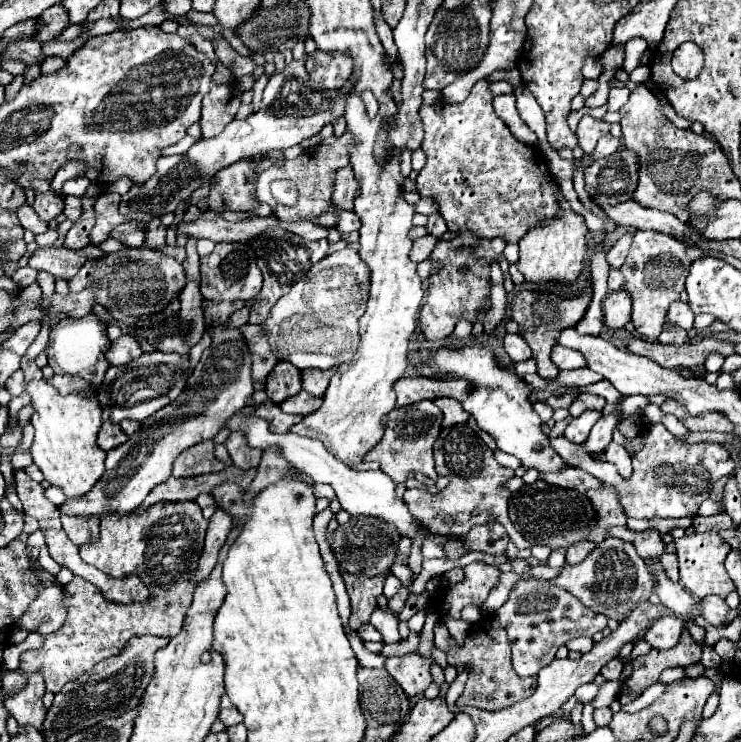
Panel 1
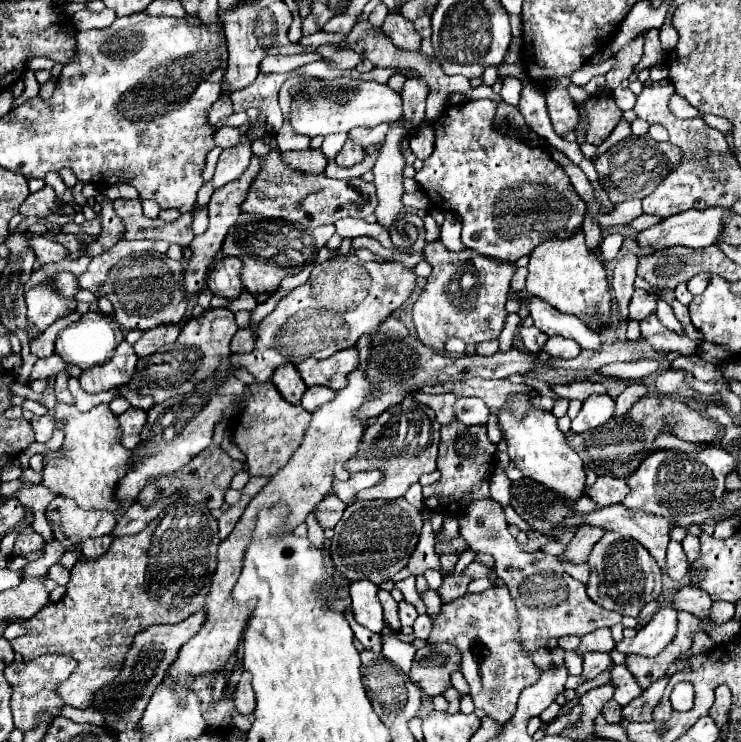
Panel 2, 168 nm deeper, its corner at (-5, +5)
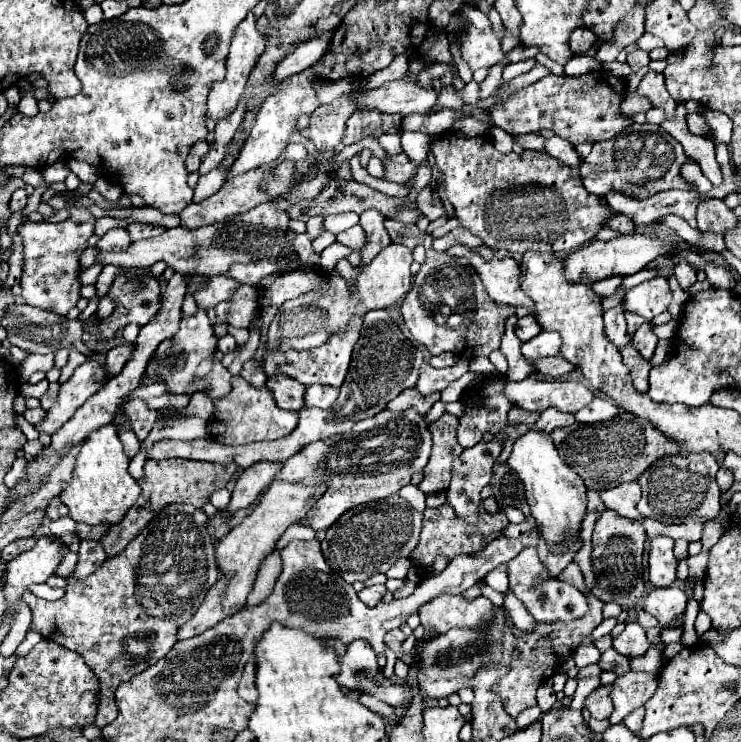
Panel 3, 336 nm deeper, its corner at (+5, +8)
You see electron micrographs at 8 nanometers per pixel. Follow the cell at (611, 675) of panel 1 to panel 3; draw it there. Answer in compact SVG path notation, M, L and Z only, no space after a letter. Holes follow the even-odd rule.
M626 673L618 675L614 681L614 713L610 717L610 723L622 723L634 709L642 707L656 691L656 675L654 673Z

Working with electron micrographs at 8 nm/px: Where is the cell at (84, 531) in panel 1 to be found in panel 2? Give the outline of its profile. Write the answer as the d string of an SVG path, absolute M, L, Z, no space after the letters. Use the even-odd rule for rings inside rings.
M100 536L100 538L86 538L86 540L80 540L80 550L86 558L96 558L96 556L102 556L108 546L112 542L112 536Z

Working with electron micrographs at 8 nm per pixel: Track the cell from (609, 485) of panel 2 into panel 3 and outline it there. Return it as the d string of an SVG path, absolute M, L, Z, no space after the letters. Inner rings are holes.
M626 483L626 485L618 485L614 489L600 491L600 497L608 509L614 509L622 517L644 519L636 511L636 503L640 501L640 485L638 483Z

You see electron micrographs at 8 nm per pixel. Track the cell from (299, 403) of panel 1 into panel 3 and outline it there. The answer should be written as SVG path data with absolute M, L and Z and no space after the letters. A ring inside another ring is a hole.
M310 385L306 389L306 407L318 407L318 409L330 409L332 403L338 399L340 389L328 387L328 385Z

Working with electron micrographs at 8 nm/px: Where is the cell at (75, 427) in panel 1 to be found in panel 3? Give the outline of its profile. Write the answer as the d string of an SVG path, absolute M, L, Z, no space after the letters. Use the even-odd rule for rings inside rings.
M104 425L90 433L90 437L84 441L74 477L68 485L68 489L60 495L62 503L70 509L70 517L76 523L86 523L86 525L116 525L124 519L126 511L136 503L140 497L140 485L130 477L128 473L128 463L130 459L122 451L122 443L118 439L116 427Z

